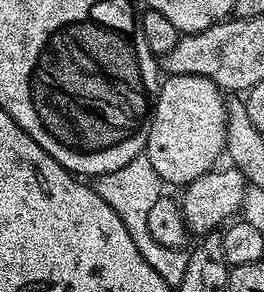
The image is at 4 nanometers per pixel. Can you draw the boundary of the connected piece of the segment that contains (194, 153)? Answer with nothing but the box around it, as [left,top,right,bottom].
[144,75,226,185]

